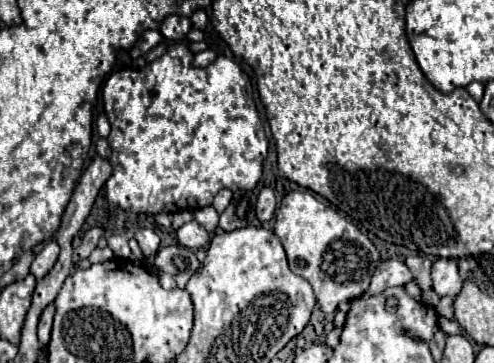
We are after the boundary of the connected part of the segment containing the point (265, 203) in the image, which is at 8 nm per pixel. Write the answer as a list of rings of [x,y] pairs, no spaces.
[[[264,187],[258,195],[258,205],[256,205],[256,217],[260,219],[260,223],[264,221],[270,221],[274,217],[274,211],[276,211],[276,197],[274,193]]]

